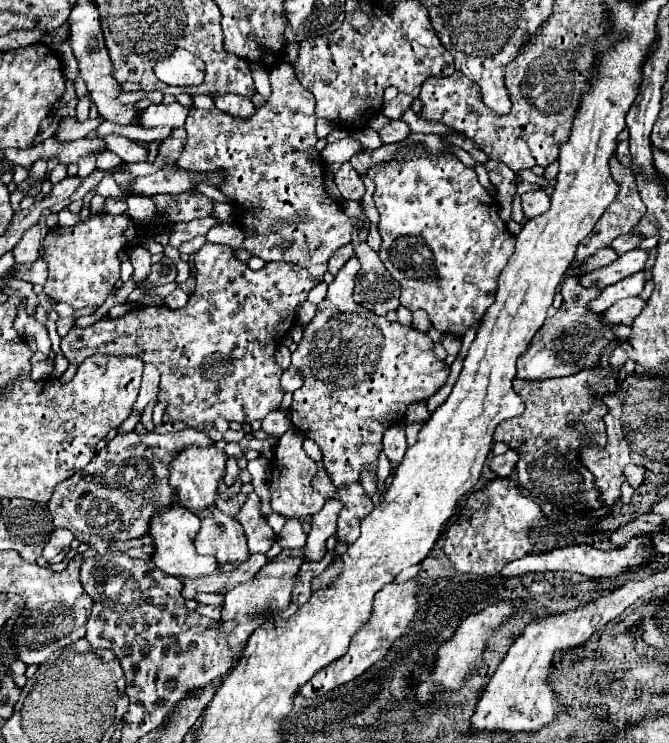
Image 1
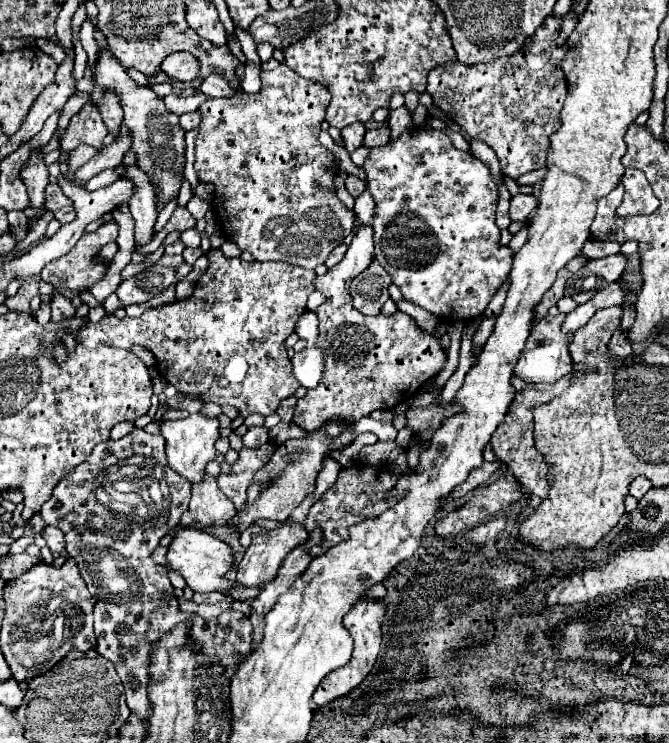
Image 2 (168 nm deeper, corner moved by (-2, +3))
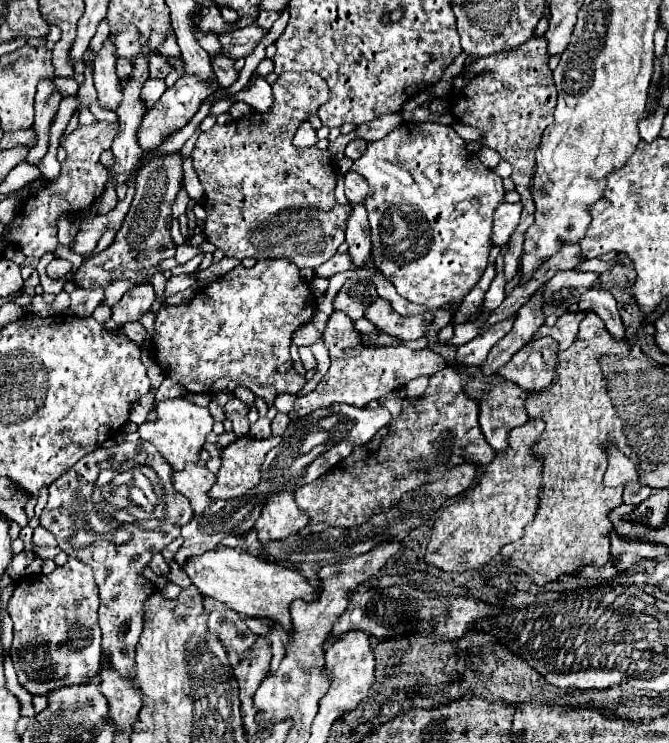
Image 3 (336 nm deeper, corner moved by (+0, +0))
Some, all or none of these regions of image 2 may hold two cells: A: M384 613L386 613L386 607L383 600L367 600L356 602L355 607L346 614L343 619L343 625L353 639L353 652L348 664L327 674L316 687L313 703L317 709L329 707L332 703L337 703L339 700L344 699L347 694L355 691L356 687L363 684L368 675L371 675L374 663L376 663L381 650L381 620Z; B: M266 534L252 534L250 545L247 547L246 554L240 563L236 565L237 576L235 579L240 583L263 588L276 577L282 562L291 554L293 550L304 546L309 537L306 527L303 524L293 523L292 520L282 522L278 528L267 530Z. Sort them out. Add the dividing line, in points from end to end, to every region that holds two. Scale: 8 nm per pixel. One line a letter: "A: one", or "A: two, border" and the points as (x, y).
A: one
B: one

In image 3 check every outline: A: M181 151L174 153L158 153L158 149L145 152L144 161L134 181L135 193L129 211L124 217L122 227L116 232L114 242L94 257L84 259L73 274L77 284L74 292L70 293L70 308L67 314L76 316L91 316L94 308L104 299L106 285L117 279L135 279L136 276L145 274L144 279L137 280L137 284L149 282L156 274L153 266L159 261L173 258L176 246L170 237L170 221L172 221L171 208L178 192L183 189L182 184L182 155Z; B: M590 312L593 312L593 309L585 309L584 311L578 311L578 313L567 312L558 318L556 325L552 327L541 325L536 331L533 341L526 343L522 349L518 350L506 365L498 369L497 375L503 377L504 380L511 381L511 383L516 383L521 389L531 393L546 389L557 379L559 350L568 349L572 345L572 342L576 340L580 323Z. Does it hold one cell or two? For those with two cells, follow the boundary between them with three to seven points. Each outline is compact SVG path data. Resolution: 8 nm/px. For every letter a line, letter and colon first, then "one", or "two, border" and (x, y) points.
A: two, border (105, 285), (95, 288), (77, 286)
B: two, border (534, 338), (548, 335), (557, 343), (559, 349)

